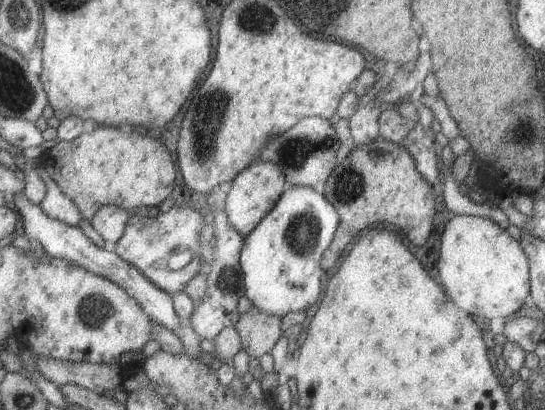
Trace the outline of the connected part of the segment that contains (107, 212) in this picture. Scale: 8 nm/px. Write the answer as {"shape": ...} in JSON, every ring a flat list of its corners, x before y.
{"shape":[[103,206,91,225,113,247,124,235,133,212,121,206]]}

